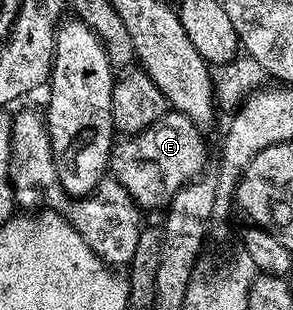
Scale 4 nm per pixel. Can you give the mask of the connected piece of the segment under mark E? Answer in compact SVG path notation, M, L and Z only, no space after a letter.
M167 110L152 126L119 139L112 153L112 172L128 190L139 209L165 209L170 199L192 180L203 175L206 140L203 129L184 114Z

